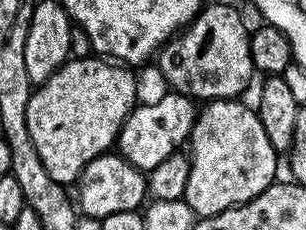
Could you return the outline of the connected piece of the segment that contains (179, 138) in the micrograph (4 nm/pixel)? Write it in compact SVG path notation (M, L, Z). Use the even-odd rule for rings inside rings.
M166 92L159 102L135 105L118 133L117 153L121 154L124 160L128 160L128 164L148 172L156 168L156 164L168 160L168 156L179 153L187 145L195 117L195 103L186 95L177 92Z

